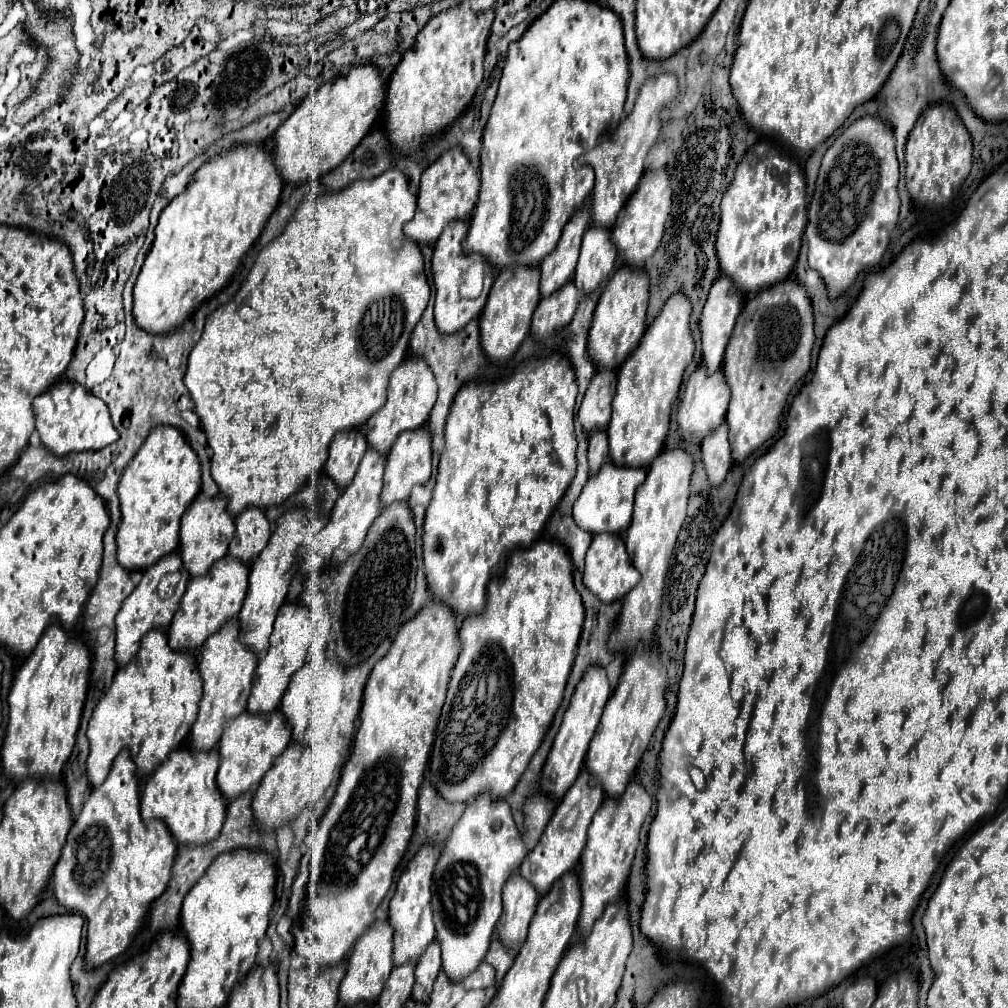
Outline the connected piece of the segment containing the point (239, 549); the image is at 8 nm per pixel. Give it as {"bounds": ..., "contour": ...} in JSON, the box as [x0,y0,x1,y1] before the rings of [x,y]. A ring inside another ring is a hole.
{"bounds":[229,506,271,564],"contour":[[[249,506],[235,518],[235,536],[229,544],[229,556],[251,564],[271,538],[271,524],[263,510]]]}

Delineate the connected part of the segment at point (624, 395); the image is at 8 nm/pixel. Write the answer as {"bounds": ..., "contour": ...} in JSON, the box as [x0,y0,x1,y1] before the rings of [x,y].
{"bounds":[607,294,693,466],"contour":[[[685,294],[669,298],[661,314],[647,328],[641,346],[617,370],[617,392],[613,398],[613,416],[607,428],[609,454],[617,466],[651,466],[663,450],[669,430],[671,404],[679,392],[683,372],[693,358],[693,336],[689,330],[691,302]]]}

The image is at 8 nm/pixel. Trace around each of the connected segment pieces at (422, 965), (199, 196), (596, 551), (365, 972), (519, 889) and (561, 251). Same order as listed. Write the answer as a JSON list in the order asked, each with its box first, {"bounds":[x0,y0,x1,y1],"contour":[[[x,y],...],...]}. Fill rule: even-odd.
[{"bounds":[411,940,441,1002],"contour":[[[433,940],[417,962],[415,986],[411,994],[415,1002],[429,1002],[429,996],[433,992],[433,982],[439,972],[441,972],[441,948],[439,948],[439,942]]]},{"bounds":[133,144,283,334],"contour":[[[257,144],[235,146],[203,164],[181,196],[175,196],[159,216],[153,246],[133,286],[133,318],[149,334],[169,334],[181,326],[207,298],[219,292],[241,264],[245,252],[259,238],[279,202],[283,182],[271,156]]]},{"bounds":[583,534,639,602],"contour":[[[595,534],[589,546],[589,554],[585,556],[585,572],[583,572],[585,586],[601,600],[601,602],[615,602],[621,600],[629,588],[639,582],[639,572],[631,564],[631,558],[625,550],[625,540],[617,534]]]},{"bounds":[339,920,393,1006],"contour":[[[377,920],[355,944],[349,960],[347,960],[347,974],[339,988],[339,1002],[343,1006],[355,1006],[361,1002],[375,1002],[385,986],[385,980],[389,978],[393,970],[393,928],[389,922]]]},{"bounds":[497,872,539,948],"contour":[[[513,872],[503,888],[503,914],[497,924],[497,934],[507,948],[525,942],[537,902],[539,896],[533,884],[525,882],[519,872]]]},{"bounds":[541,202,589,298],"contour":[[[585,202],[581,210],[577,210],[577,214],[569,220],[569,224],[565,224],[557,248],[543,258],[541,298],[547,298],[549,294],[553,294],[553,290],[559,290],[565,282],[571,280],[579,258],[581,238],[587,226],[589,226],[589,202]]]}]

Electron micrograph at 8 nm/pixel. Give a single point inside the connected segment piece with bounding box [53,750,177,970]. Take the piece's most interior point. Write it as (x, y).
(115, 865)

